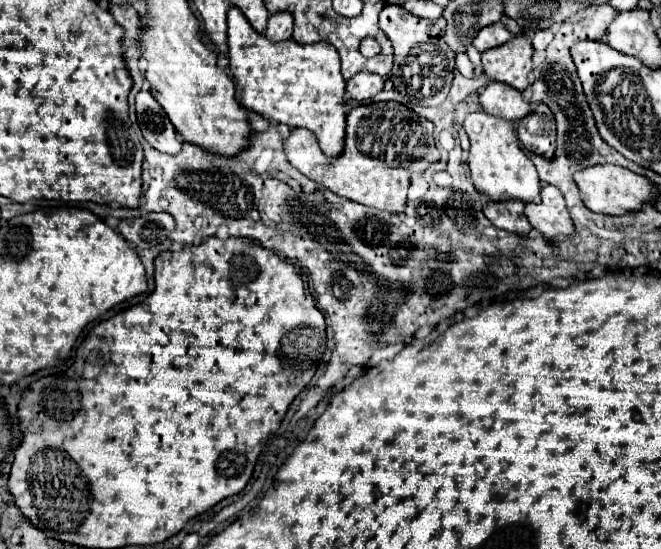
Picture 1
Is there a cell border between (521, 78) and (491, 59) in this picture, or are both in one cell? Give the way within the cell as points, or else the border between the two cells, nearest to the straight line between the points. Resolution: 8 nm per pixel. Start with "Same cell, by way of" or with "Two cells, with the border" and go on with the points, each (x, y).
Same cell, by way of (517, 60), (505, 56)

